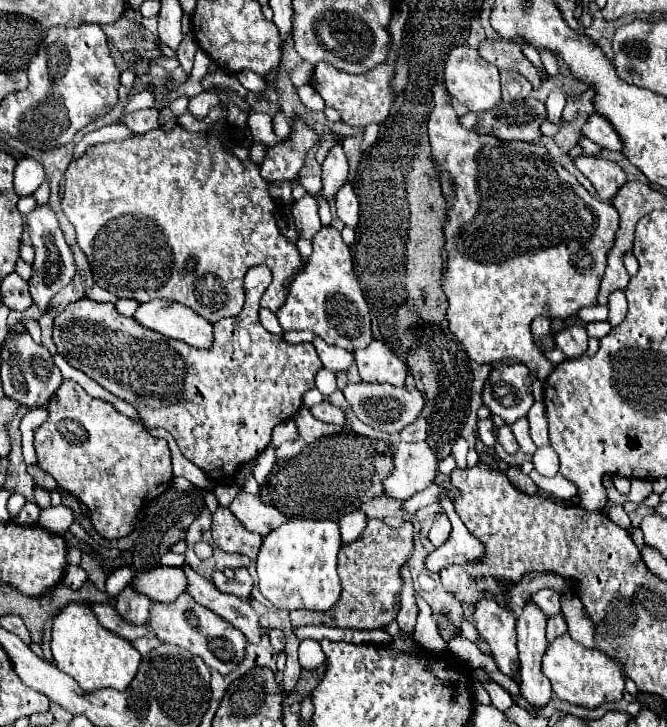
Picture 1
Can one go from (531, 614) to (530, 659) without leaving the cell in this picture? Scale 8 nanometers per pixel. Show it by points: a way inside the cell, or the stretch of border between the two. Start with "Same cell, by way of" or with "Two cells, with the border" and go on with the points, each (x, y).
Same cell, by way of (529, 649)

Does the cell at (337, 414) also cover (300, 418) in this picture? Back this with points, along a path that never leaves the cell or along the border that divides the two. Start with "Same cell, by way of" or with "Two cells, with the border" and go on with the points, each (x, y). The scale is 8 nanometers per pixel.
Two cells, with the border (310, 409), (310, 412), (313, 414), (313, 417), (316, 417), (317, 419), (324, 421), (325, 423), (346, 427)

